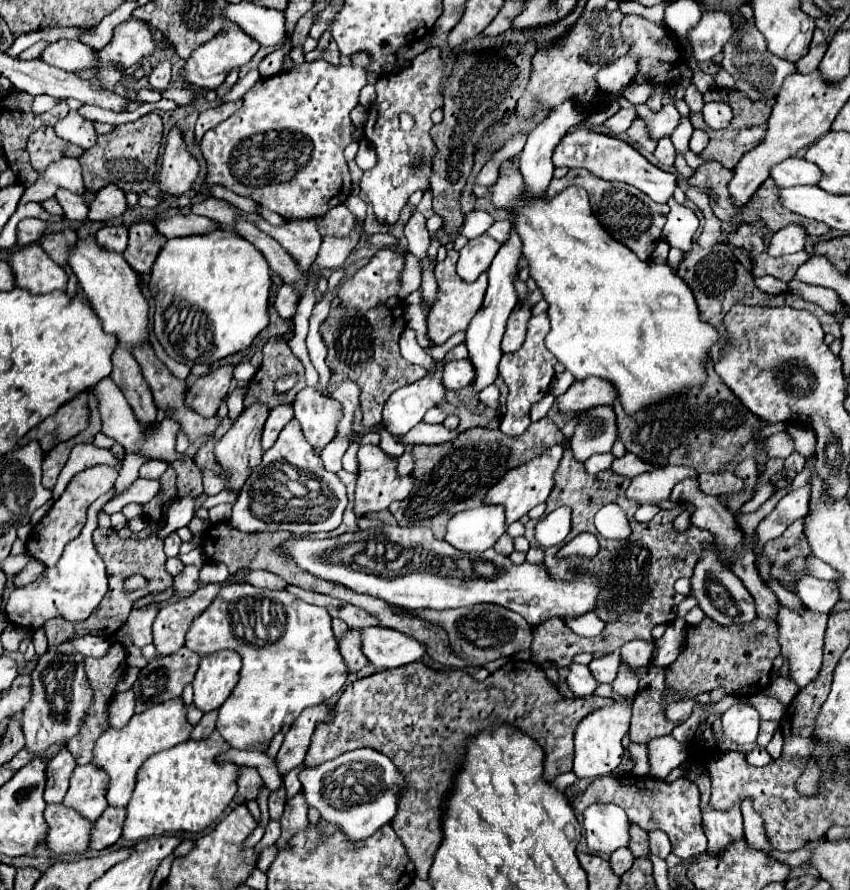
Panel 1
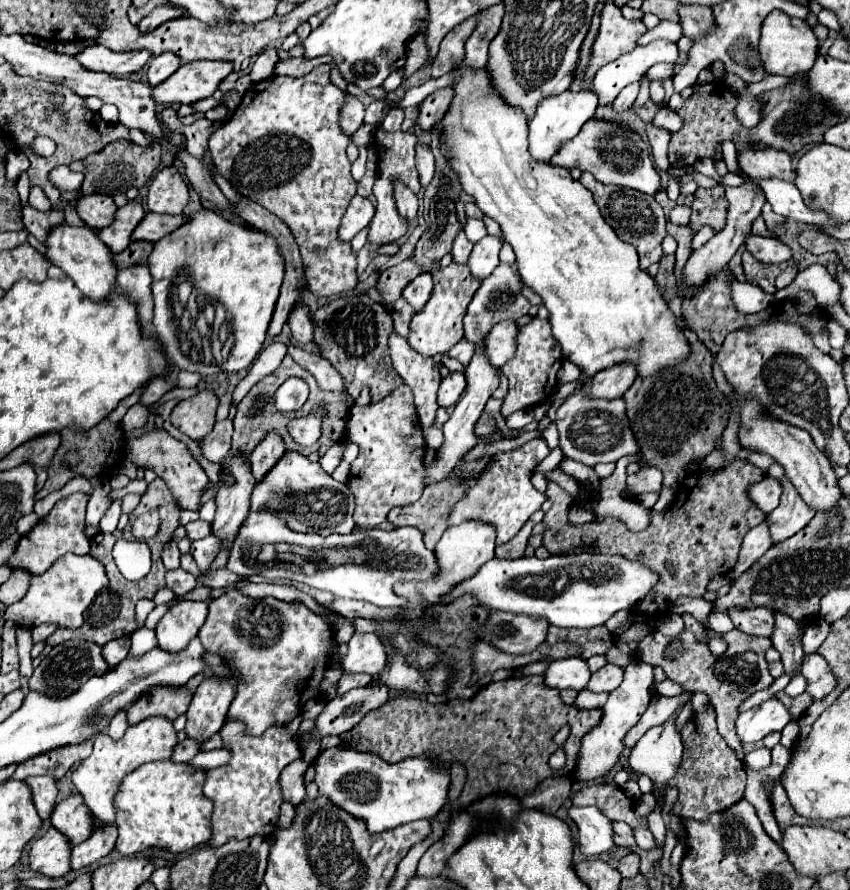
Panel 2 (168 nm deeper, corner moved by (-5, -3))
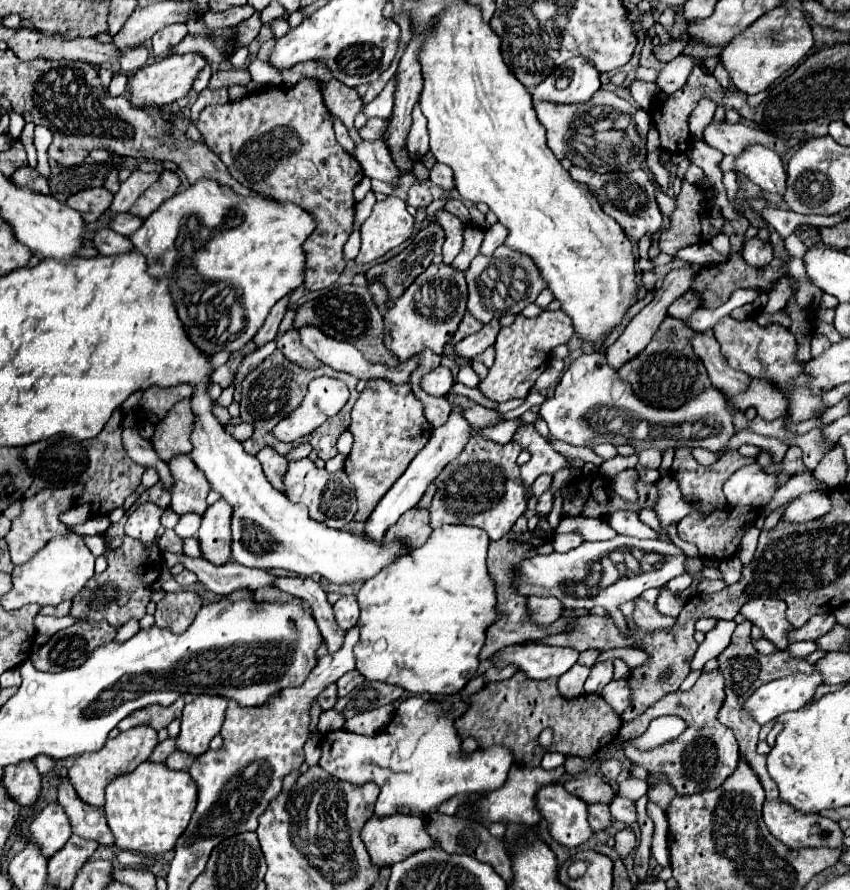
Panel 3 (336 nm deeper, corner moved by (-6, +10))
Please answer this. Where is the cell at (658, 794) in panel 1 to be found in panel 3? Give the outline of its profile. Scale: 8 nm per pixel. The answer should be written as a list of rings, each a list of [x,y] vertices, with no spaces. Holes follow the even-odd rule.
[[[581,774],[581,776],[569,778],[565,782],[565,788],[589,804],[609,804],[617,796],[615,788],[609,782],[603,782],[601,776]]]

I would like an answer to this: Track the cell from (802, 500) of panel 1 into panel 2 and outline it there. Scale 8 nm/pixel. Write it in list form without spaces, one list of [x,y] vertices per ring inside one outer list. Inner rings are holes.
[[[772,463],[766,475],[772,479],[778,479],[782,485],[780,505],[766,517],[772,541],[776,543],[802,531],[810,523],[810,519],[816,515],[816,511],[802,501],[802,497],[798,495],[798,491],[794,489],[794,485],[784,475],[784,469],[778,463]]]

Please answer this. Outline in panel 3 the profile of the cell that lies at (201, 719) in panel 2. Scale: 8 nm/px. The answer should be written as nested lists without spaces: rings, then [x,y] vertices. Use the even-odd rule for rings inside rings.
[[[199,694],[183,708],[181,732],[177,738],[177,750],[201,756],[207,752],[211,738],[219,732],[227,708],[227,698]]]

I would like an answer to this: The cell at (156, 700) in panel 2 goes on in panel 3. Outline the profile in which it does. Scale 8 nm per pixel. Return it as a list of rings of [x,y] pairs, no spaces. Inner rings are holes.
[[[177,698],[177,702],[173,702],[173,706],[145,706],[145,710],[135,710],[133,714],[129,714],[129,718],[123,718],[117,728],[129,730],[129,728],[139,726],[139,724],[151,724],[155,730],[161,730],[173,718],[181,716],[183,704],[185,704],[183,698]]]

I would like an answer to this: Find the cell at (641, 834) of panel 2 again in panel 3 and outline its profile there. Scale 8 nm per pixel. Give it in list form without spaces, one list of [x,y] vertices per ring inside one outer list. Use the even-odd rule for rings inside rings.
[[[617,796],[611,804],[611,814],[615,816],[615,820],[619,820],[627,826],[637,824],[637,808],[635,808],[635,802],[629,800],[629,798]]]

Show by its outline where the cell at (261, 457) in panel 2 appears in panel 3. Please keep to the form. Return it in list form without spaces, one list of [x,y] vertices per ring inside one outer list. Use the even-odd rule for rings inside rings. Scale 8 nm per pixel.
[[[263,446],[263,450],[255,458],[261,462],[263,472],[267,480],[273,484],[273,488],[283,490],[283,474],[287,470],[287,458],[277,454],[277,450],[271,450],[271,446]]]

